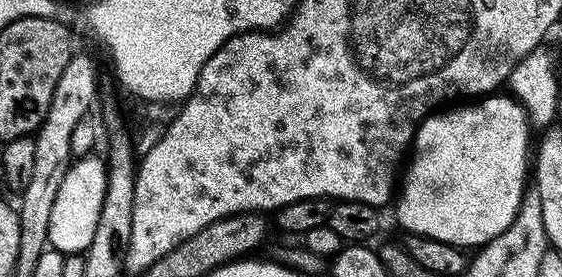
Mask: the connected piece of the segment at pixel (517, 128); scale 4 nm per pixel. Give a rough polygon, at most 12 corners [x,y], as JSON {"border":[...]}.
{"border":[[509,95],[417,126],[395,197],[406,234],[480,247],[531,173]]}

